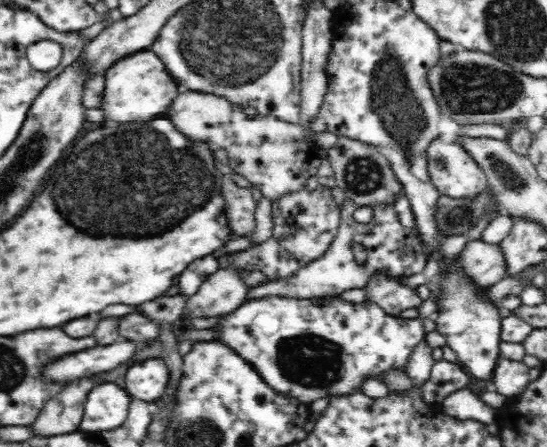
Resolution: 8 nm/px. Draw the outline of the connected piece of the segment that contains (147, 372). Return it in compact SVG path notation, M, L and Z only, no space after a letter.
M161 357L136 362L126 371L125 389L132 398L155 403L165 392L168 374L166 362Z

